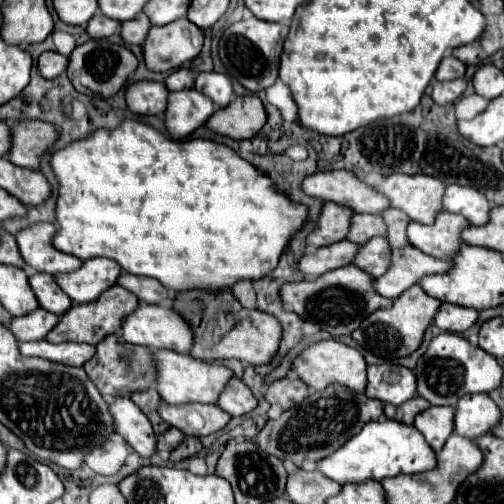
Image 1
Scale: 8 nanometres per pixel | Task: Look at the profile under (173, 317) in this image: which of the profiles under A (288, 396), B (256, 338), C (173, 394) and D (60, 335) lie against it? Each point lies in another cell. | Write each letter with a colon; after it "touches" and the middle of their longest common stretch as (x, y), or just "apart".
A: apart
B: touches (188, 323)
C: touches (172, 350)
D: touches (126, 317)

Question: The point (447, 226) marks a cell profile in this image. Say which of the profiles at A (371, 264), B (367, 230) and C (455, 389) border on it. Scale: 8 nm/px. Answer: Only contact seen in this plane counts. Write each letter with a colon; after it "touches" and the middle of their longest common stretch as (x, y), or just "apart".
A: apart
B: apart
C: apart

